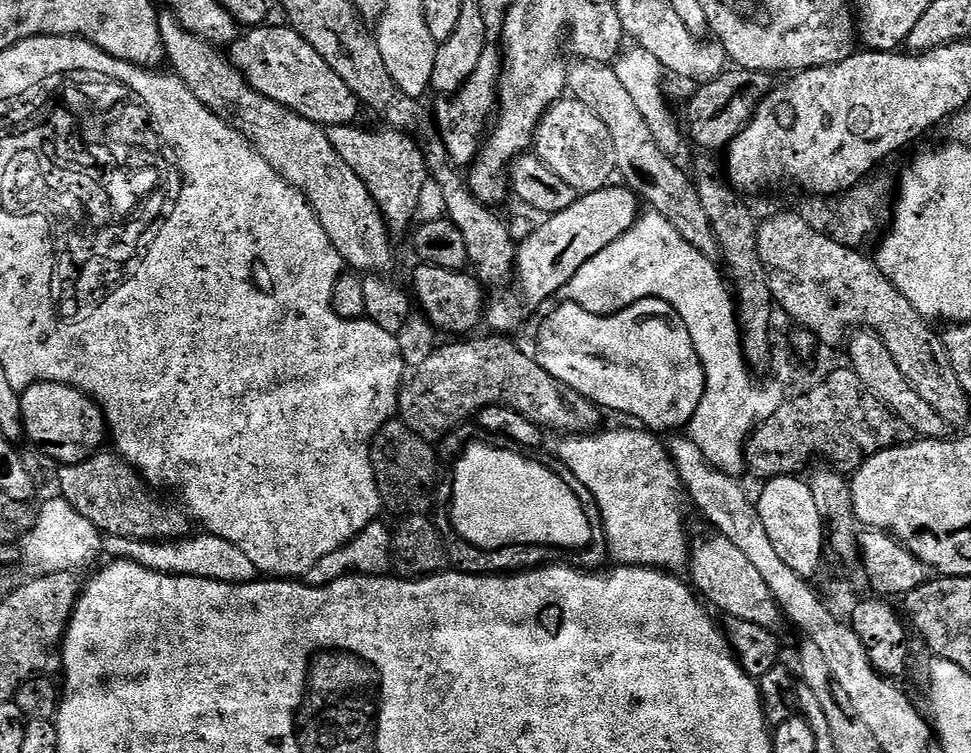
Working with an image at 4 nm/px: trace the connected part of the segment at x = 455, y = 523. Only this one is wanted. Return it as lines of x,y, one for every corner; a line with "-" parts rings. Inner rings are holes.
479,440
473,441
465,447
464,452
457,457
457,460
453,465
455,468
454,476
452,475
451,481
449,505
452,530
467,542
486,550
494,550
508,545
544,545
553,549
555,549
555,547
568,548
573,550
573,552
578,552
589,546
592,541
590,522
588,522
582,504
580,504
580,500
578,500
578,497
576,497
572,488
570,488
570,486
568,486
568,484
566,484
566,482
564,482
564,480
562,480
547,463
542,464
536,460
522,456
524,454
519,451
516,452
504,450
502,448
494,448
488,444
479,442

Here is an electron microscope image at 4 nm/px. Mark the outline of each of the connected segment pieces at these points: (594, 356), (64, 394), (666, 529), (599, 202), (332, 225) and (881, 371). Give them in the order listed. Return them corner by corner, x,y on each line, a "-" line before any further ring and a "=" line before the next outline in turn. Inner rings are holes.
642,298
638,302
634,302
630,306
626,306
609,316
590,314
590,310
582,310
582,306
571,302
560,304
541,322
540,329
536,332
534,355
536,361
542,366
542,370
546,370
546,374
550,374
556,380
559,380
560,383
566,385
570,390
582,394
587,400
592,401
597,408
601,410
609,408
612,412
625,412
628,416
665,416
668,420
691,422
698,410
698,406
702,402
702,394
706,386
704,367
694,350
694,342
690,338
690,330
686,330
682,318
676,313
674,306
670,306
670,302
662,302
658,298
=
38,382
25,389
20,400
23,435
50,459
57,460
57,465
77,464
101,451
100,443
106,440
104,412
82,390
58,382
=
624,428
621,432
603,432
565,435
561,439
564,441
557,446
555,455
594,494
594,501
601,511
601,522
611,559
620,564
646,568
683,569
690,559
688,540
684,537
686,489
680,482
680,474
668,455
667,447
663,443
659,444
650,433
635,432
632,428
=
627,186
616,187
577,195
576,201
566,206
566,210
547,217
537,232
519,241
514,280
520,283
520,296
526,307
536,308
546,303
555,292
565,291
570,278
582,270
586,261
594,258
594,254
602,254
610,242
618,242
622,234
636,225
642,215
640,197
=
170,14
161,15
160,33
164,43
164,54
171,71
179,80
184,80
186,86
198,98
198,102
205,104
211,112
218,114
223,120
229,121
233,128
245,136
270,162
272,169
282,178
286,178
288,184
293,184
299,192
310,202
314,214
318,214
318,222
322,222
322,230
334,242
334,250
344,259
349,269
360,274
388,274
392,268
392,240
393,237
388,231
388,224
384,221
384,215
378,210
374,198
367,186
342,162
338,150
328,141
327,131
321,125
310,122
298,114
294,114
286,106
266,98
248,85
246,77
232,65
231,59
224,56
219,47
214,44
207,44
202,38
190,34
=
867,330
853,331
847,341
847,348
848,356
852,359
851,371
856,372
874,395
904,423
909,433
916,432
912,434
925,440
942,440
949,435
950,425
932,409
926,398
922,398
922,394
918,394
918,390
914,390
914,386
910,386
902,370
898,370
898,362
894,362
894,354
890,354
886,342
878,333

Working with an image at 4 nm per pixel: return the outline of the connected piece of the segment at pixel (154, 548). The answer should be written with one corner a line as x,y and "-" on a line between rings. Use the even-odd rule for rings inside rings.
199,533
200,536
181,537
178,540
136,540
121,536
107,536
104,539
103,553
111,559
138,562
155,572
174,576
210,578
212,581
225,581
228,584
243,584
257,579
258,573
254,562
238,546
224,538

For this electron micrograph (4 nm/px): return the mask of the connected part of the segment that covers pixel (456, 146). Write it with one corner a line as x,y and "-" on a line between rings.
489,46
484,49
474,74
447,98
440,98
434,112
434,124
438,135
444,141
449,158
457,166
471,165
480,152
480,145
486,139
490,121
498,108
498,85
502,73
502,52
499,47

